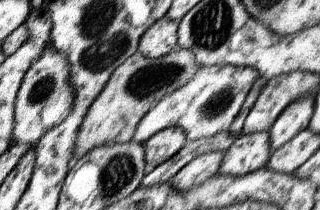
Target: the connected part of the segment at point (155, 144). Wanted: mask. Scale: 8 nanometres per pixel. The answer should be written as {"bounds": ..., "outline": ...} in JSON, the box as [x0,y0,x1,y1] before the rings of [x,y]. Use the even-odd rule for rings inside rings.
{"bounds":[144,127,186,166],"outline":[[[167,127],[144,142],[144,157],[151,166],[159,166],[179,152],[186,143],[184,130],[179,127]]]}

